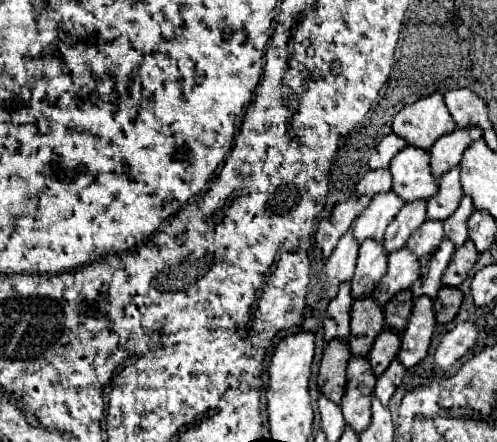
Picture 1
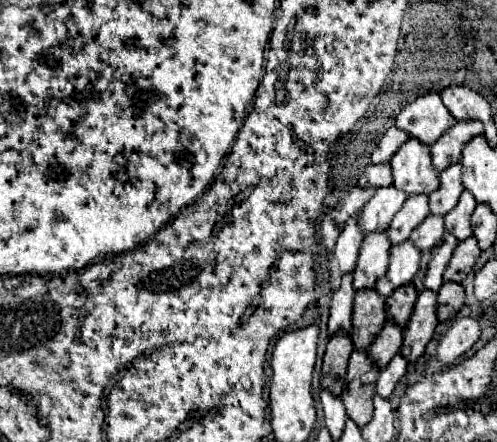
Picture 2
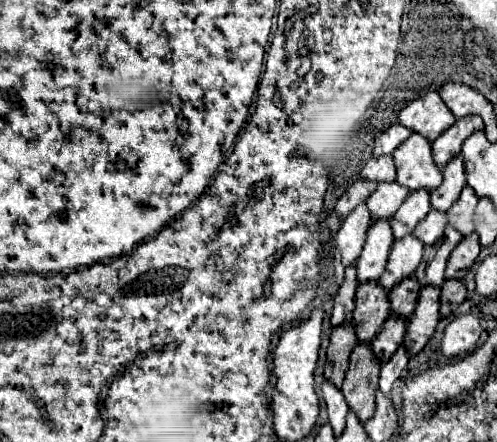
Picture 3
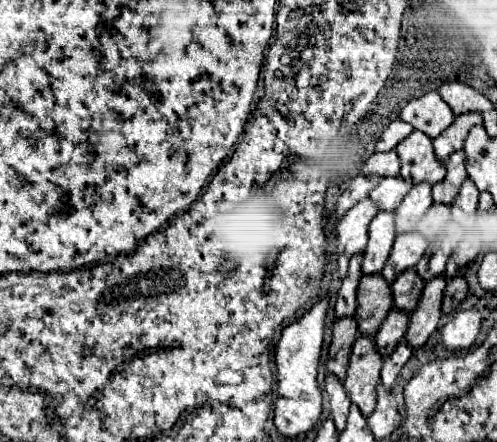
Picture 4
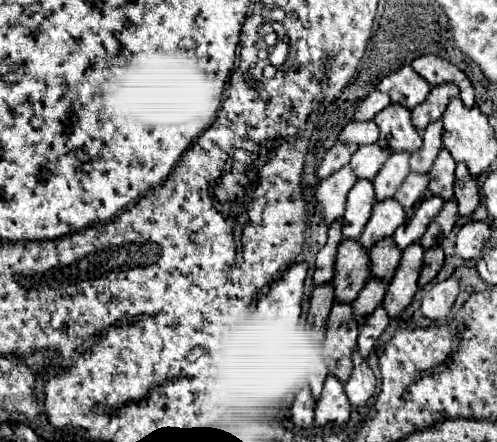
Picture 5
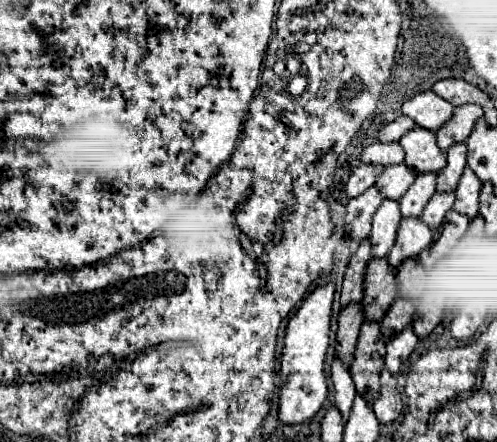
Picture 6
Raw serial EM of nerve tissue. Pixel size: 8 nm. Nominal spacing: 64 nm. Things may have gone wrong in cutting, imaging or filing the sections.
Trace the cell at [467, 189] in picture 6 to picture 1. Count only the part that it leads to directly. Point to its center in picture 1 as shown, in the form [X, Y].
[455, 227]

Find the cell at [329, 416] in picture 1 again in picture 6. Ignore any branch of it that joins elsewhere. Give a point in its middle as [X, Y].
[344, 392]

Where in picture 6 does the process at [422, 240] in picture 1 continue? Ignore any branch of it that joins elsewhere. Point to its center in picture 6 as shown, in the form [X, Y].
[436, 210]

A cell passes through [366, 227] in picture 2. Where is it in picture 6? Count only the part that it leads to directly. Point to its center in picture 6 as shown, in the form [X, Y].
[393, 184]

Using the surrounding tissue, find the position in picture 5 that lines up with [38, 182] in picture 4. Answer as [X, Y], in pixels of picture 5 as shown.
[14, 153]

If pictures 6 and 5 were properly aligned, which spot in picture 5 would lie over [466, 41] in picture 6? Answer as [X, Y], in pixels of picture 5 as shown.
[443, 16]

